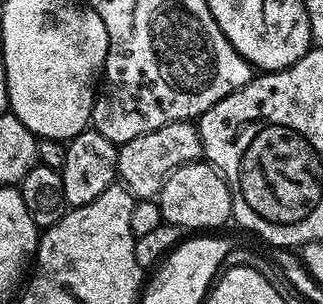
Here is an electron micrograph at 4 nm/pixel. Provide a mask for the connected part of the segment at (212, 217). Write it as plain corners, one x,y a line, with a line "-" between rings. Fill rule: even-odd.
204,160
188,162
171,171
161,189
159,205
162,219
185,232
213,232
233,217
233,201
225,177

